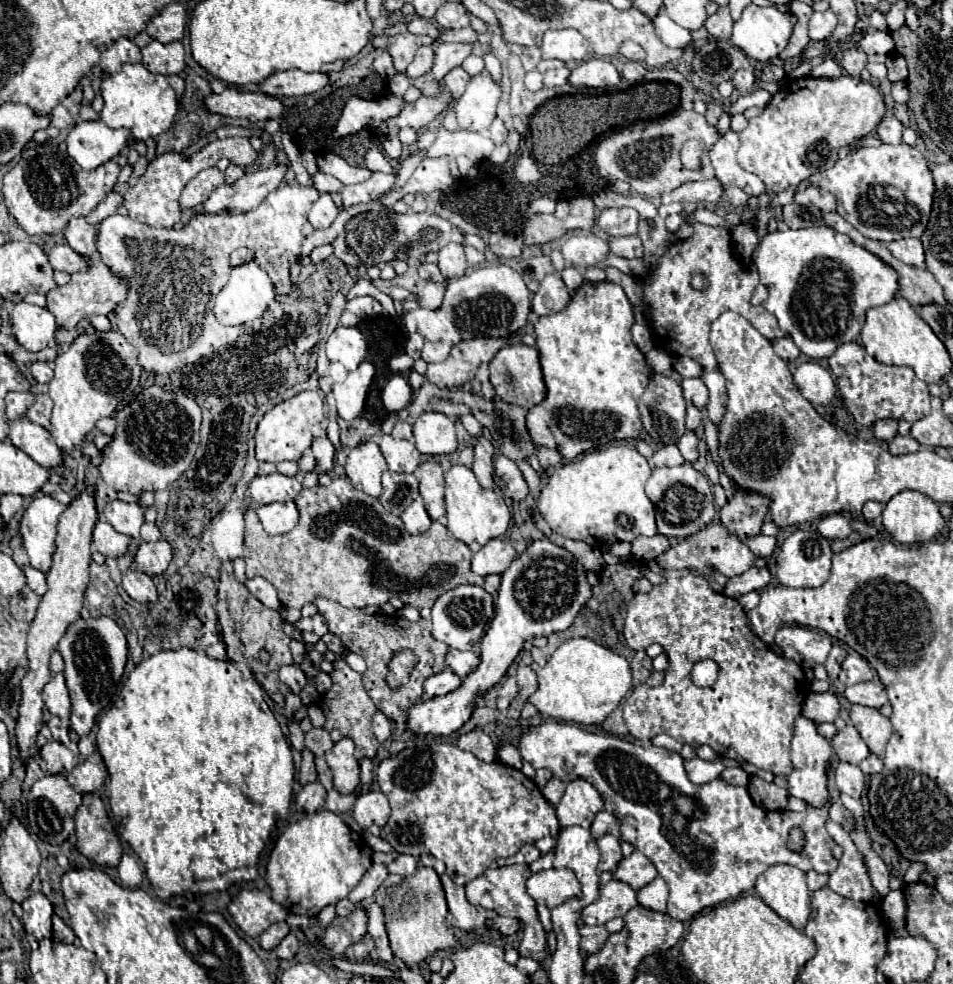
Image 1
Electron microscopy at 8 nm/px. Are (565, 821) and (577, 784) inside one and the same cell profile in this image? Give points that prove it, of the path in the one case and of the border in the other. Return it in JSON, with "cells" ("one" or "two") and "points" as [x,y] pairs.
{"cells":"one","points":[[571,820]]}

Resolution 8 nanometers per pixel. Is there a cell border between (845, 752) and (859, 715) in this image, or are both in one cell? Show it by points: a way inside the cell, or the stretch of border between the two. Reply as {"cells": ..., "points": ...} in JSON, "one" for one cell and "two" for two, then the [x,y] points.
{"cells":"two","points":[[848,723],[856,727],[862,739],[866,742],[868,749],[870,749],[871,754]]}

